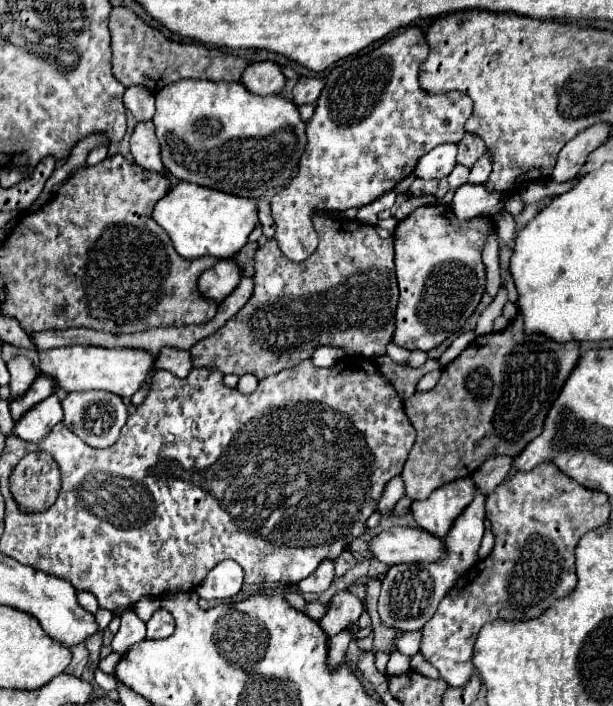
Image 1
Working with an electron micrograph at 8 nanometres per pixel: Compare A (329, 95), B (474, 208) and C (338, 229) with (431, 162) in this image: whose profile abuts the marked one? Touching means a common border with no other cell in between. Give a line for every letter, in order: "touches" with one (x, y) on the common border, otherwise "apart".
A: touches (431, 150)
B: apart
C: apart

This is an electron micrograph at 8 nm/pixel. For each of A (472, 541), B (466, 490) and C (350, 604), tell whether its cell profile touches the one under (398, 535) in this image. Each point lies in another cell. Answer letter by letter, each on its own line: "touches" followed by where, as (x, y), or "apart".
A: touches (425, 561)
B: touches (429, 531)
C: apart

